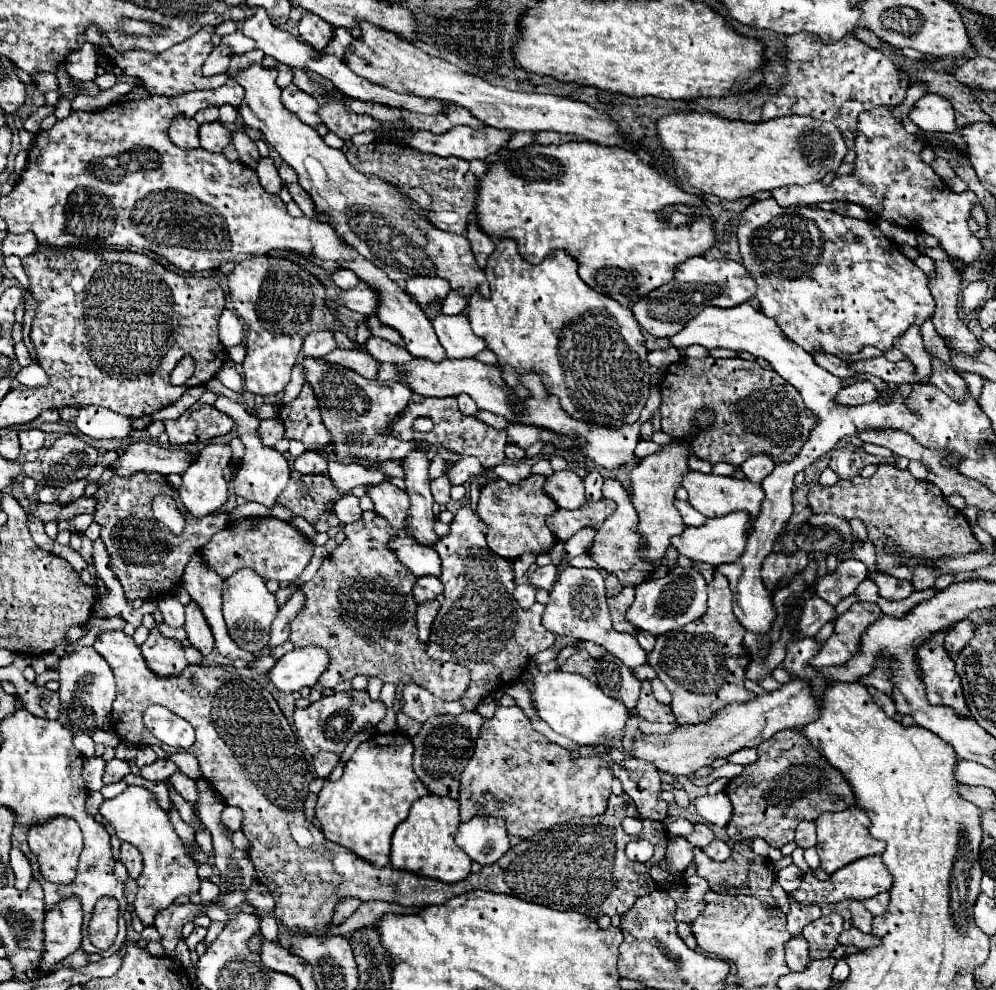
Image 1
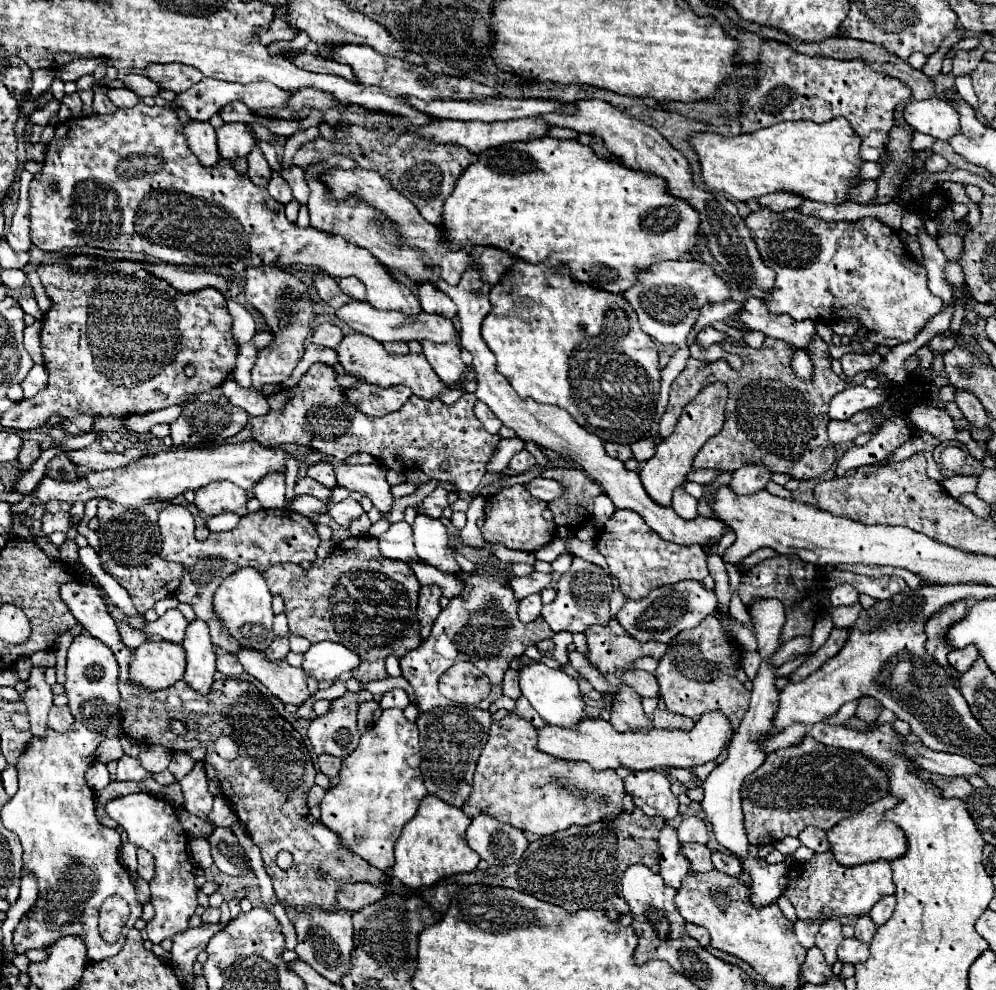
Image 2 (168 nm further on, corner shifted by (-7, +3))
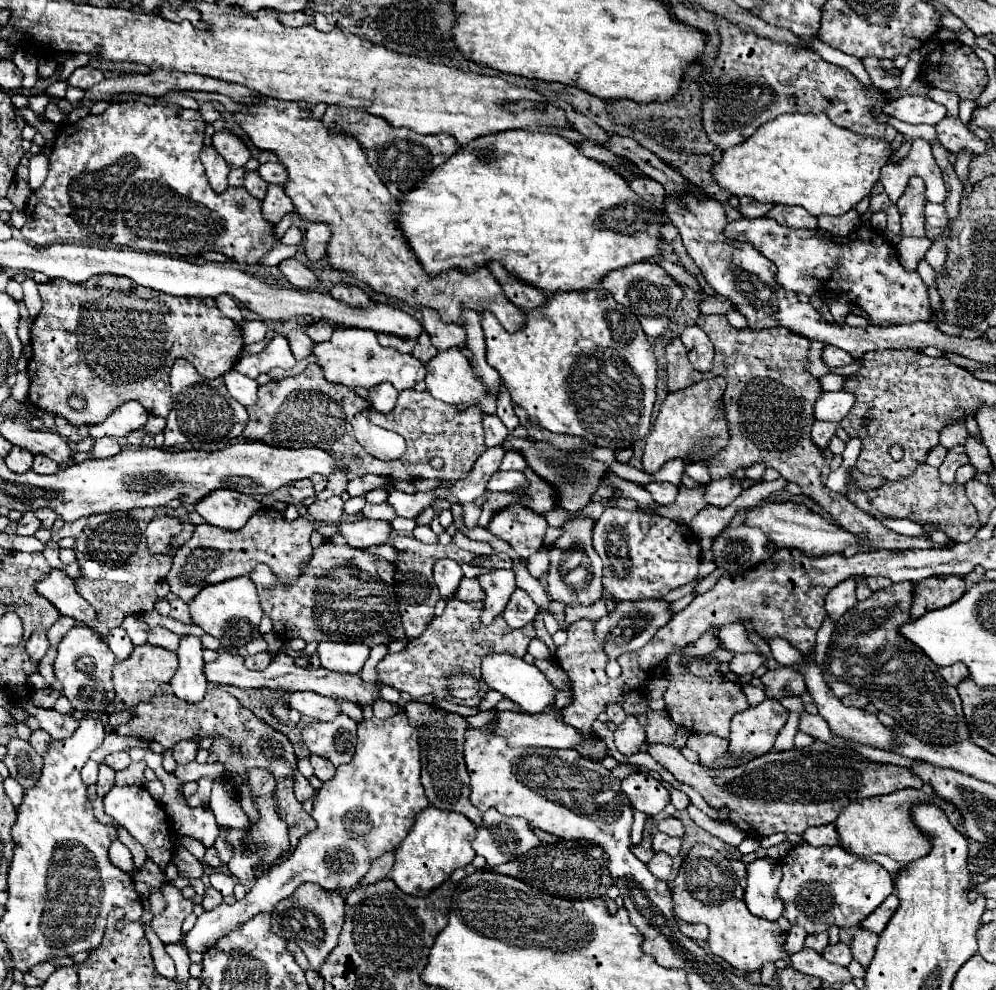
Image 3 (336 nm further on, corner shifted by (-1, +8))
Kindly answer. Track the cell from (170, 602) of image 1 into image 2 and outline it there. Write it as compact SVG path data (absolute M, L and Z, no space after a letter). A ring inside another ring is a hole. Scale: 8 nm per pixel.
M168 610L164 616L160 616L156 622L147 622L146 630L152 630L154 634L162 636L162 640L166 642L176 642L182 644L184 640L184 632L186 632L186 618L182 616L180 610Z

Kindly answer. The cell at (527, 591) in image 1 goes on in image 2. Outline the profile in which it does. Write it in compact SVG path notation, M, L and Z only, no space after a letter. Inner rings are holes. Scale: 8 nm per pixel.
M534 594L534 596L528 596L524 600L518 602L518 618L528 624L532 620L536 620L540 616L540 608L542 608L542 602L540 602L540 594Z

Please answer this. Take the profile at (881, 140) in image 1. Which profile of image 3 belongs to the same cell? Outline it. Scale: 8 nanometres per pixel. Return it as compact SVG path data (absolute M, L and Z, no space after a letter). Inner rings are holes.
M742 197L738 211L740 211L742 215L746 215L746 217L764 217L764 215L768 215L768 211L770 211L772 207L774 207L772 203L758 203L756 199Z

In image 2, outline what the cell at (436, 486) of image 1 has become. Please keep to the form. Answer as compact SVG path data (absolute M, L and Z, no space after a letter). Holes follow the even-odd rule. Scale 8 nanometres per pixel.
M436 488L434 492L430 492L418 506L416 506L416 514L424 512L424 516L432 516L432 518L440 518L442 510L448 506L448 492L444 488Z

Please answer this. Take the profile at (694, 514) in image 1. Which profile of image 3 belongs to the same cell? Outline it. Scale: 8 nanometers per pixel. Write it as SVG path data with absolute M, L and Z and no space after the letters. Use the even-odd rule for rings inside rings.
M648 483L644 487L650 491L650 495L654 495L654 501L662 505L672 505L678 497L678 487L672 483Z

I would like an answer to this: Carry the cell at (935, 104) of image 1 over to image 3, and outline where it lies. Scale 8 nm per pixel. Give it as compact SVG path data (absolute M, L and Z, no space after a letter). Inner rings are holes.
M904 95L894 101L888 101L884 107L884 113L890 117L896 117L904 123L926 123L926 125L936 125L938 121L944 119L946 107L938 105L936 101L928 97L916 97L916 95Z

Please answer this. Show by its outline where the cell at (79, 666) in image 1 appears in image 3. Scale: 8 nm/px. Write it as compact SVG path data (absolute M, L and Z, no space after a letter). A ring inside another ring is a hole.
M76 625L64 635L64 639L58 645L54 675L60 679L62 693L68 697L68 701L76 711L82 711L84 715L98 719L106 711L106 707L114 703L114 687L112 687L114 661L116 657L110 651L110 647L90 627Z

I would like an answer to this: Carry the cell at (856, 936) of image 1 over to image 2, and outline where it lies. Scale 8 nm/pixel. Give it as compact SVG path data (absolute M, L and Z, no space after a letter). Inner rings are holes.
M846 938L840 948L838 948L838 960L842 964L860 964L860 960L868 960L870 956L870 950L866 948L866 944L862 944L860 940L856 938Z

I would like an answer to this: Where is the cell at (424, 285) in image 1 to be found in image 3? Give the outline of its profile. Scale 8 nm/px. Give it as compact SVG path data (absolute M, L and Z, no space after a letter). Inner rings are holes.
M420 307L420 313L416 313L416 315L422 317L424 331L430 333L432 343L434 343L436 349L446 349L446 347L464 347L466 331L462 331L460 325L442 321L440 313L438 313L436 309L430 309L430 307Z

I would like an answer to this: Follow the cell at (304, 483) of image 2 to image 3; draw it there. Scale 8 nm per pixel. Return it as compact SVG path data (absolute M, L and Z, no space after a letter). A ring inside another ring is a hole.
M302 479L302 481L292 483L290 495L292 495L292 499L294 499L296 503L302 503L304 499L314 497L314 495L316 495L316 491L314 491L314 487L312 487L312 481L310 481L310 479Z

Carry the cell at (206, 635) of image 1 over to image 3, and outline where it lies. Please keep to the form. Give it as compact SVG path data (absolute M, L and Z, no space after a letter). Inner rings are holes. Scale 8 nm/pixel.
M182 635L178 647L180 667L176 675L170 679L174 693L186 703L198 703L206 695L206 675L204 675L204 659L202 659L202 643L196 635Z

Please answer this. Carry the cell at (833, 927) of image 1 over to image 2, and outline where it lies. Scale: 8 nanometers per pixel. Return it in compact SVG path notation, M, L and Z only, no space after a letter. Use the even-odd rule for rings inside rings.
M838 920L822 922L816 934L816 946L822 950L828 964L836 962L836 950L842 940L844 940L844 934L842 934L842 924Z

